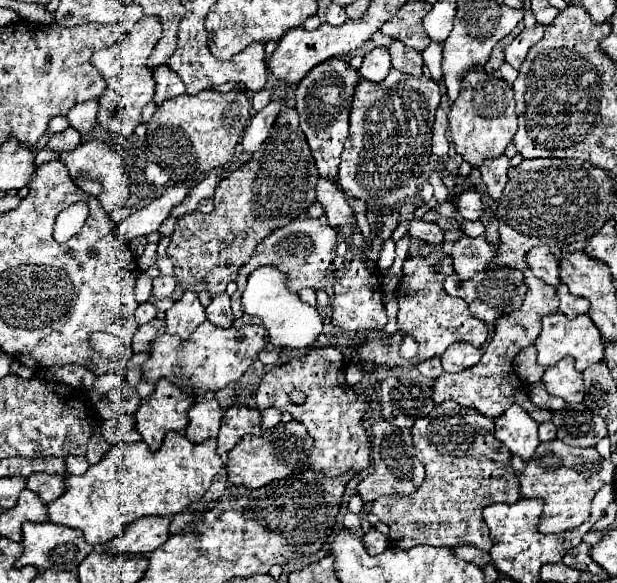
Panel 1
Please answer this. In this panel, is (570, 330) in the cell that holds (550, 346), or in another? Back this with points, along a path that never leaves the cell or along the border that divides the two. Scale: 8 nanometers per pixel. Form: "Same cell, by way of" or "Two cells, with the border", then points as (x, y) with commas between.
Same cell, by way of (562, 346)

